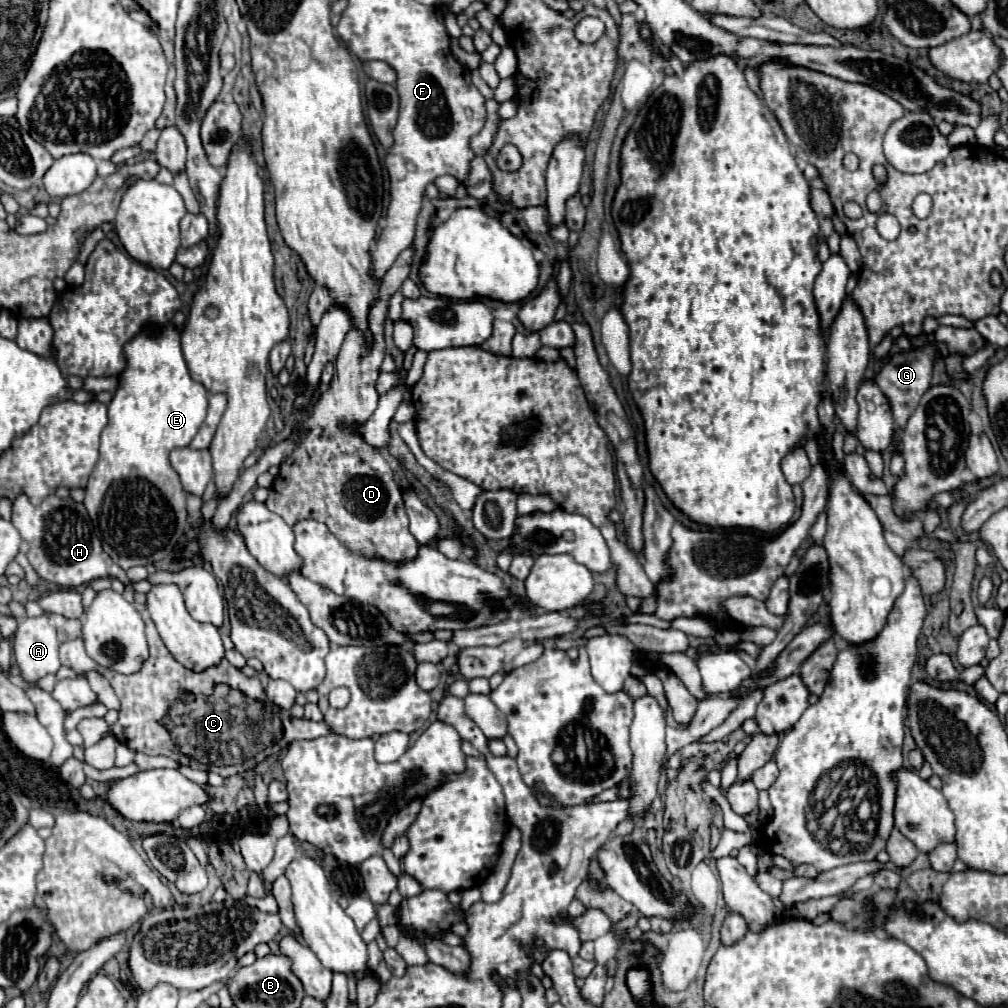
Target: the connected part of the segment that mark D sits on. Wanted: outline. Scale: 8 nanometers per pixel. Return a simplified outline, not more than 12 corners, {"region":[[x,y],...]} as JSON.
{"region":[[389,298],[351,328],[309,434],[265,502],[289,526],[323,522],[349,552],[417,558],[401,488],[379,450],[339,422],[377,408]]}

